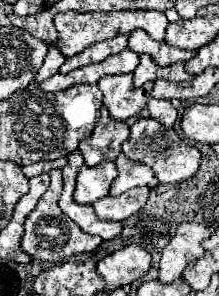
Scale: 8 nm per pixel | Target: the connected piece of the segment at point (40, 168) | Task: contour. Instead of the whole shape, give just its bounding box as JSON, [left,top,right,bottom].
[21,157,65,179]

